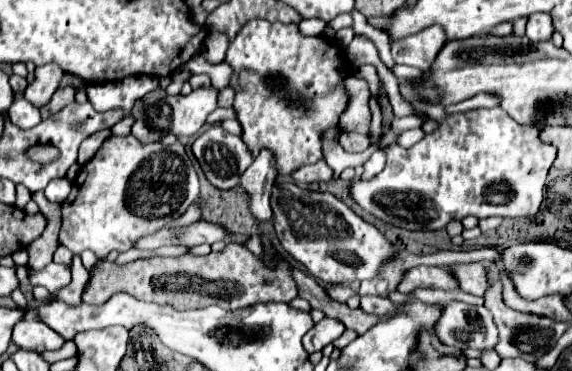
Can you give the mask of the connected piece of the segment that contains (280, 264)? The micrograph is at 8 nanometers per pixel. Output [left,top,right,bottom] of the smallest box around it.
[83,243,299,311]

